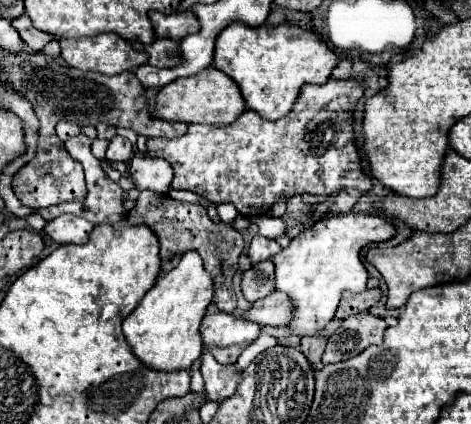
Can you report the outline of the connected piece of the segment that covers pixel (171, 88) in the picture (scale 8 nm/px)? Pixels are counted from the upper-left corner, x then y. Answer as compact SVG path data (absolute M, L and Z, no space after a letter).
M214 66L204 68L196 76L178 78L164 86L154 104L154 116L166 122L198 122L198 124L230 124L246 110L244 100L240 98L240 88L232 78Z

